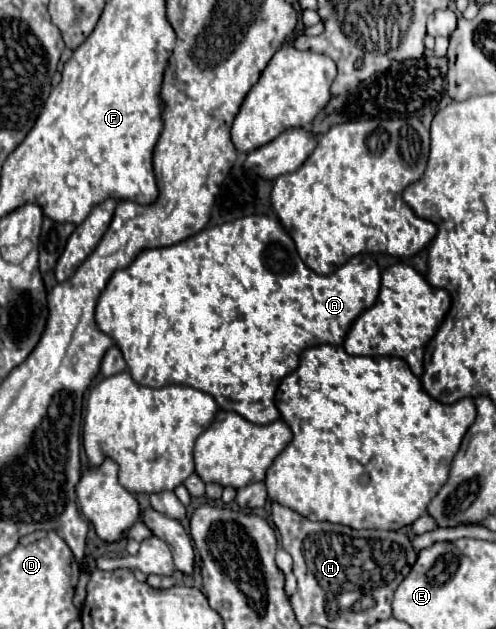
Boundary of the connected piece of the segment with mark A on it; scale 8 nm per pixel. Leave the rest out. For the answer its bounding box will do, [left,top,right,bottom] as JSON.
[95,215,381,425]

